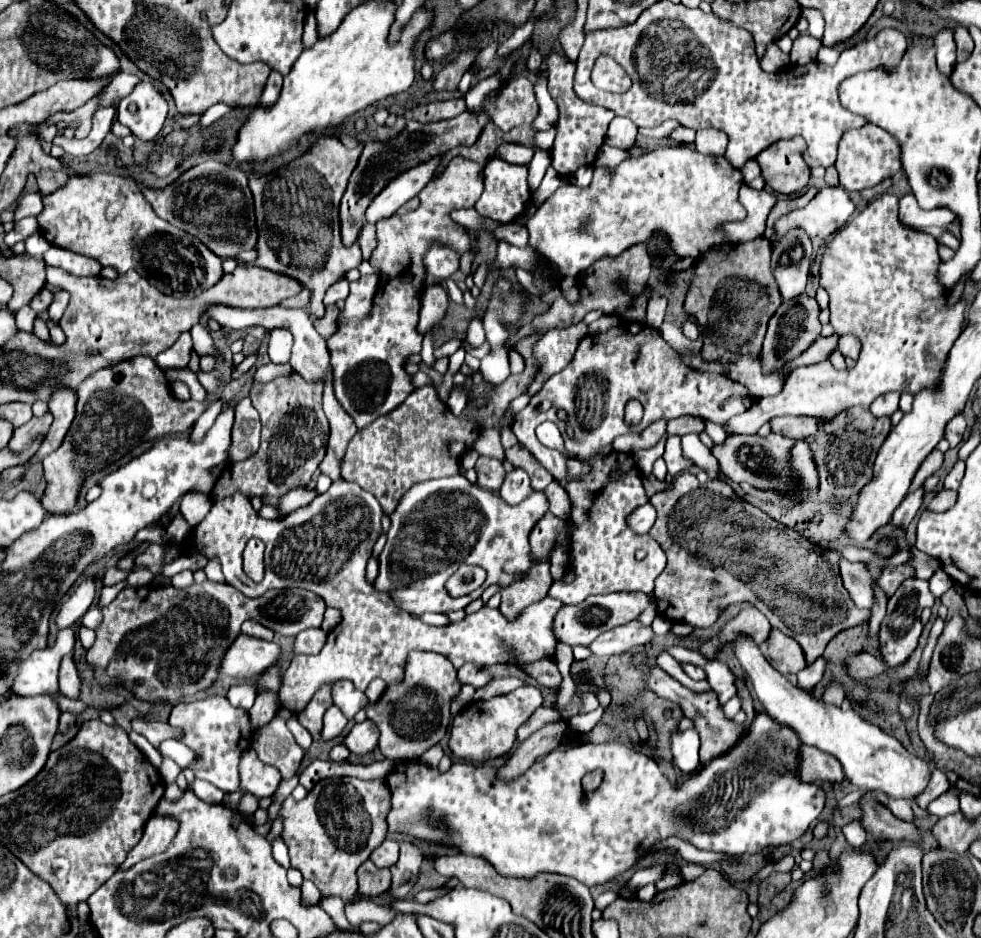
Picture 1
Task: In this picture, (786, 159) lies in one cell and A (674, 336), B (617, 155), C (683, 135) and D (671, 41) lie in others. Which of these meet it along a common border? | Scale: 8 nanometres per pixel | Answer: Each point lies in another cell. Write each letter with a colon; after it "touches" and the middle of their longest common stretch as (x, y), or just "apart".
A: apart
B: apart
C: apart
D: touches (787, 139)

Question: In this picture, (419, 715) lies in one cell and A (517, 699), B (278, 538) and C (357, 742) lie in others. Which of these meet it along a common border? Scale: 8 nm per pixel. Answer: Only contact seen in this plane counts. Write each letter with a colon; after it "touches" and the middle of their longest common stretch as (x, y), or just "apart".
A: touches (450, 725)
B: touches (426, 651)
C: touches (377, 728)

